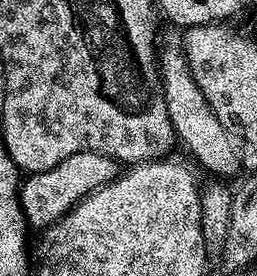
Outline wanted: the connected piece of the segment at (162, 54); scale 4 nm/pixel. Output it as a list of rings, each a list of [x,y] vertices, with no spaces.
[[[179,41],[168,42],[164,47],[159,47],[158,69],[164,88],[166,112],[182,146],[184,142],[185,148],[190,150],[206,169],[222,174],[234,173],[236,166],[241,165],[238,147],[226,132],[226,128],[222,128],[222,120],[214,116],[214,108],[210,108],[206,96],[202,96],[202,88],[198,88],[194,80],[192,69],[188,66],[188,57]]]

